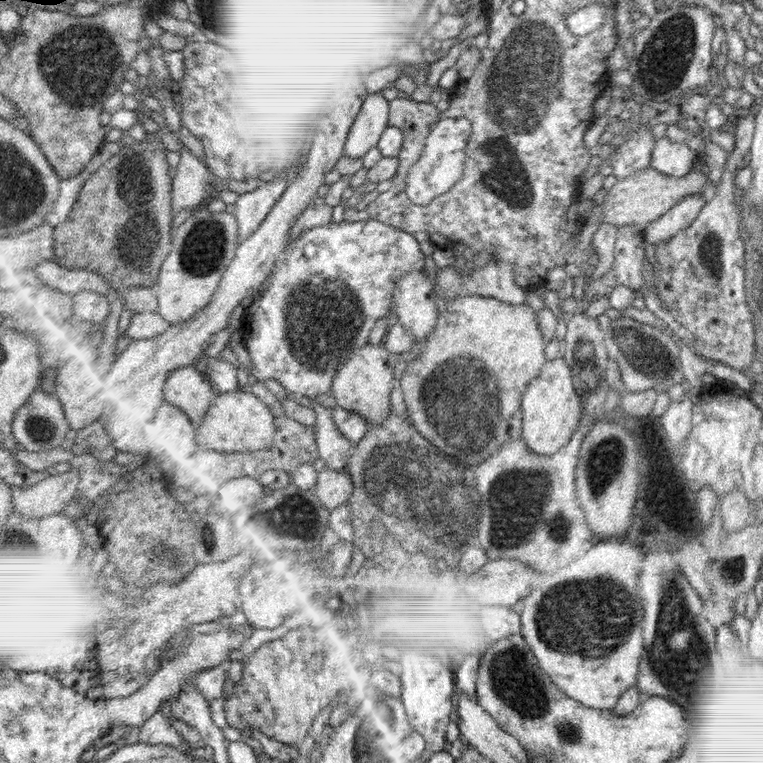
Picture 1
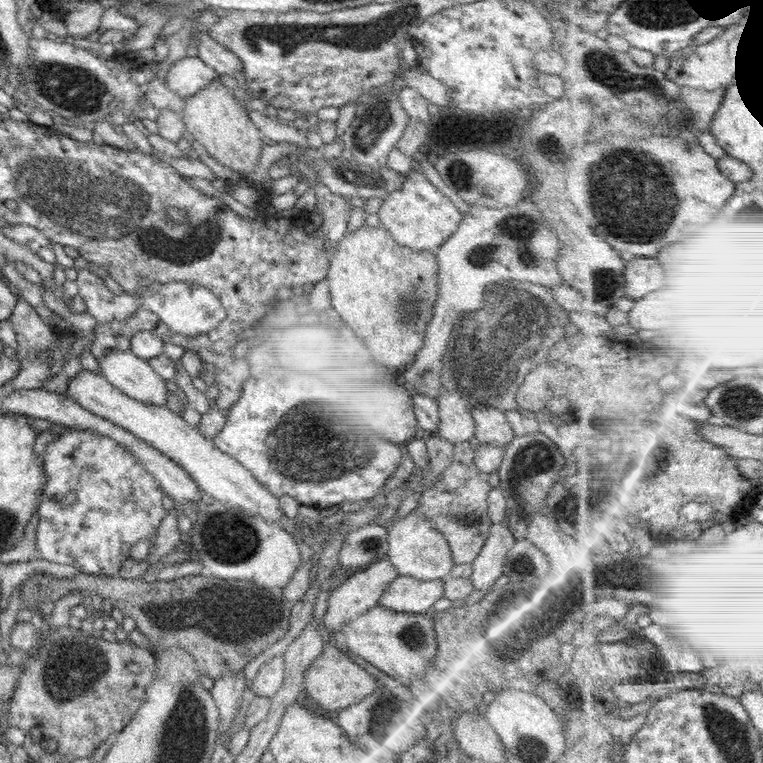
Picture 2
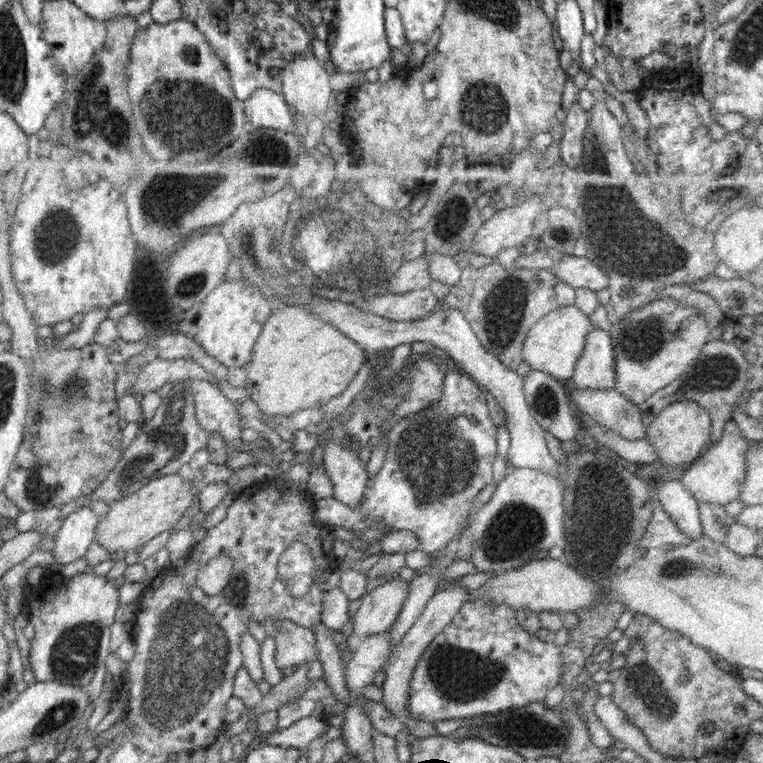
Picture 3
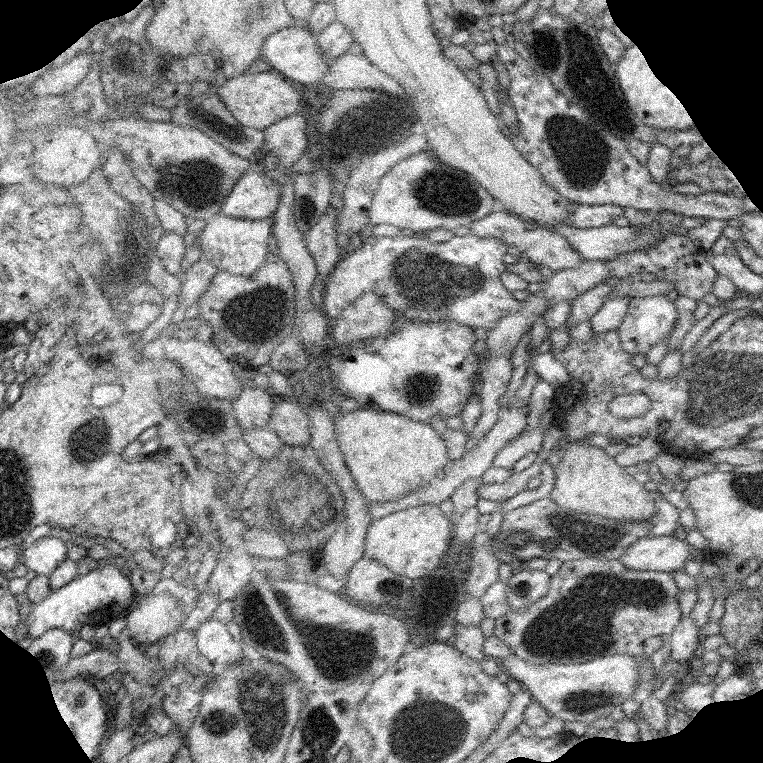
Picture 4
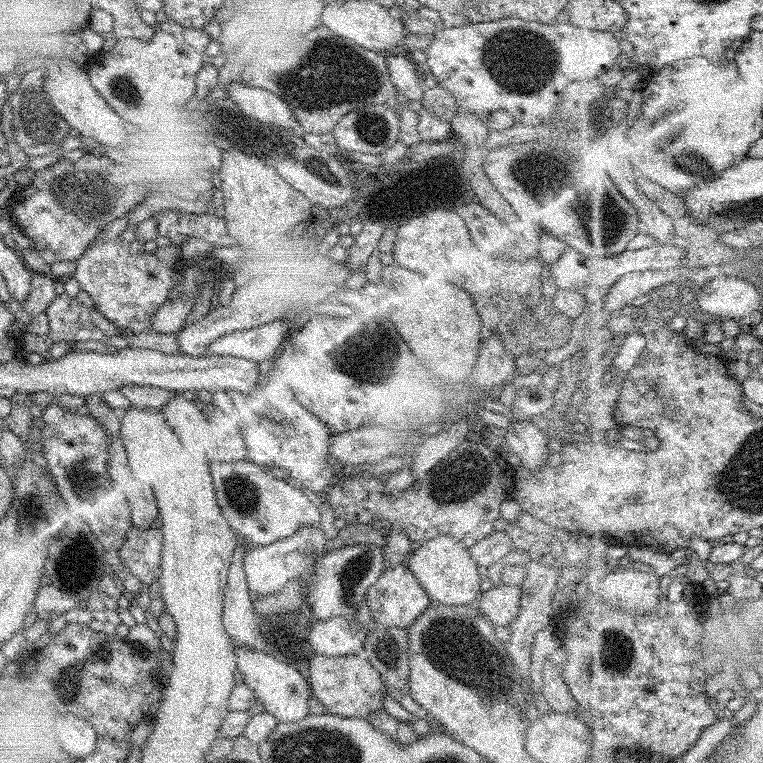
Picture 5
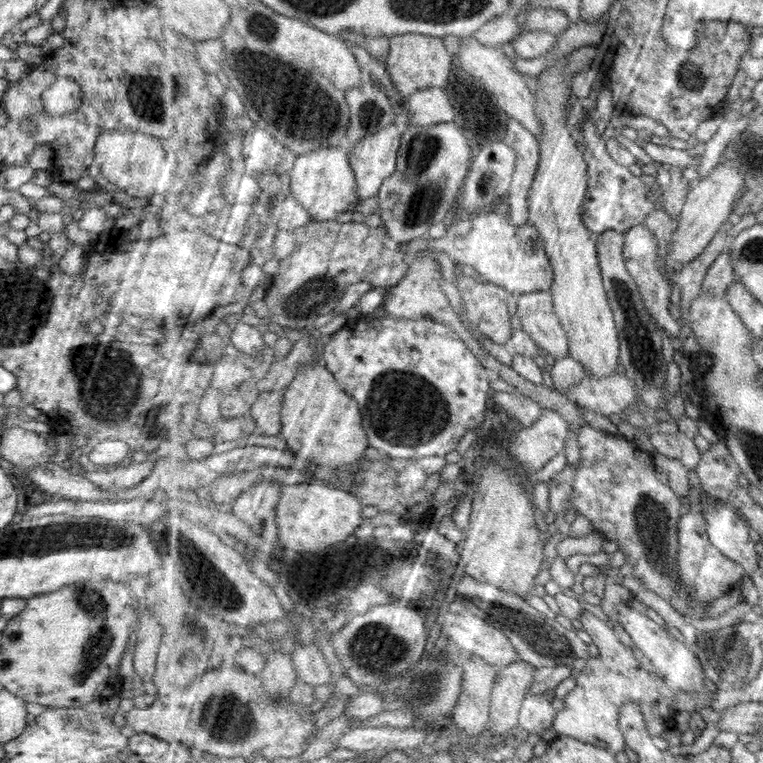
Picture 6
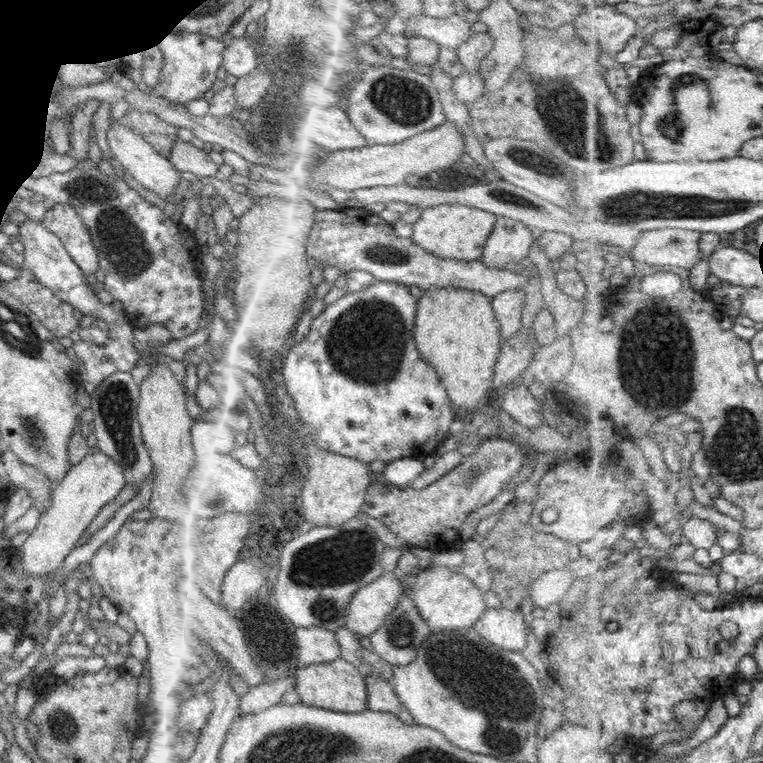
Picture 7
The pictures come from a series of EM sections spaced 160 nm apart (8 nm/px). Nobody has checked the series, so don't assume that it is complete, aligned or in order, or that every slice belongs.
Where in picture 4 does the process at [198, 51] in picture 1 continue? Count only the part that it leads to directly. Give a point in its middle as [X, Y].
[583, 162]

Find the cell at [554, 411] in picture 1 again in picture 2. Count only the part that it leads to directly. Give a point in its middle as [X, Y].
[418, 216]

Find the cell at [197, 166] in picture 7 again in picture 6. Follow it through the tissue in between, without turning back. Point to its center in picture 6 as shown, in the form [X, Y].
[592, 713]

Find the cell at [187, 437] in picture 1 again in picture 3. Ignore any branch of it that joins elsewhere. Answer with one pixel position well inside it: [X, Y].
[596, 370]

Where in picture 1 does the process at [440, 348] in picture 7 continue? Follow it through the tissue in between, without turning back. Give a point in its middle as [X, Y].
[463, 389]

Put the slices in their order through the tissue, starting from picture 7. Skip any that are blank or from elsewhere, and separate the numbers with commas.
7, 6, 5, 4, 3, 2, 1

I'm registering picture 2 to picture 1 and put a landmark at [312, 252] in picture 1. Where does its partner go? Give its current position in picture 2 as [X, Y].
[249, 443]

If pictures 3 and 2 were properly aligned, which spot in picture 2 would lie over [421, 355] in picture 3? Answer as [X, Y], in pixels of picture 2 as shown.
[412, 427]

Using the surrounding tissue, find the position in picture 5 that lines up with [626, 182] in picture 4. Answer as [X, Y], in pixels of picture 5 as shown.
[61, 426]

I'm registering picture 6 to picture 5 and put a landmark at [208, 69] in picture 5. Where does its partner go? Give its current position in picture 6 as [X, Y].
[565, 697]

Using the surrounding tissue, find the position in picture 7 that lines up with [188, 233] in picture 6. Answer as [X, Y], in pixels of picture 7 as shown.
[579, 542]

